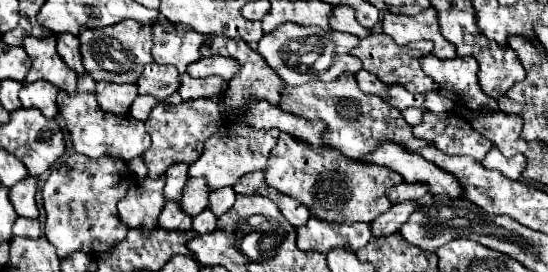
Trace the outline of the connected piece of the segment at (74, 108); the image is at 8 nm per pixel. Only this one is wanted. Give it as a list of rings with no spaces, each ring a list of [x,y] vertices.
[[[78,76],[78,86],[76,86],[74,96],[60,92],[58,94],[58,106],[60,114],[66,120],[66,128],[70,130],[74,148],[78,154],[84,154],[88,158],[102,158],[102,156],[114,156],[118,160],[130,162],[132,158],[140,156],[148,146],[150,146],[150,136],[144,128],[144,122],[132,118],[130,114],[126,116],[114,116],[110,112],[102,112],[102,108],[96,102],[96,82],[92,76]]]

